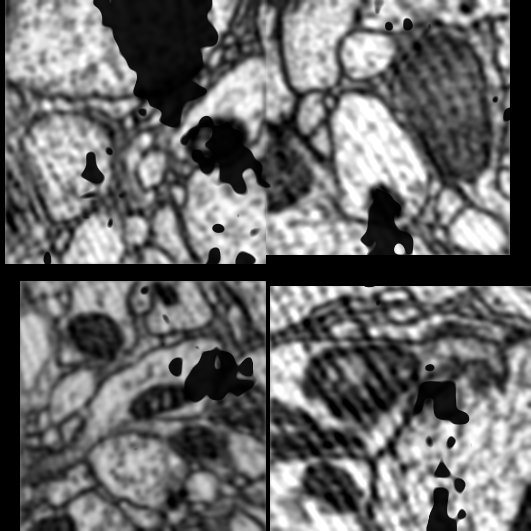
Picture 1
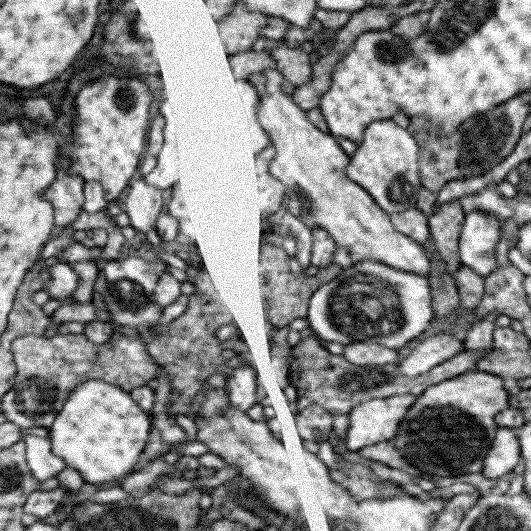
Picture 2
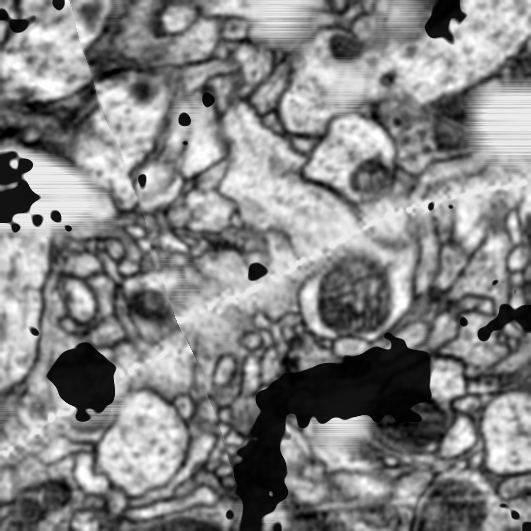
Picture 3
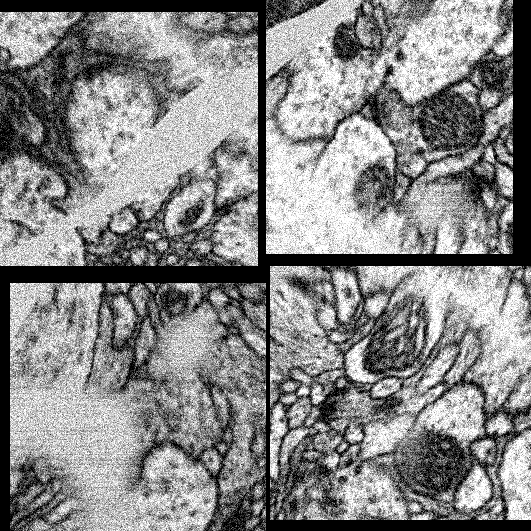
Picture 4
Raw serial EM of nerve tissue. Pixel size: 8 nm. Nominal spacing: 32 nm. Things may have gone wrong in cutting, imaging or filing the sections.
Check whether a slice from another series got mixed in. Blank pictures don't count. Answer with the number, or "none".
1

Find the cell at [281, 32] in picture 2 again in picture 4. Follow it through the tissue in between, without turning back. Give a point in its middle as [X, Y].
[207, 21]

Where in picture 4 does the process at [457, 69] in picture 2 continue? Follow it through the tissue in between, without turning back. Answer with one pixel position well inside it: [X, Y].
[454, 12]

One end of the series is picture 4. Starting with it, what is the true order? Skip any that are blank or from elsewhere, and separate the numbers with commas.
4, 3, 2

